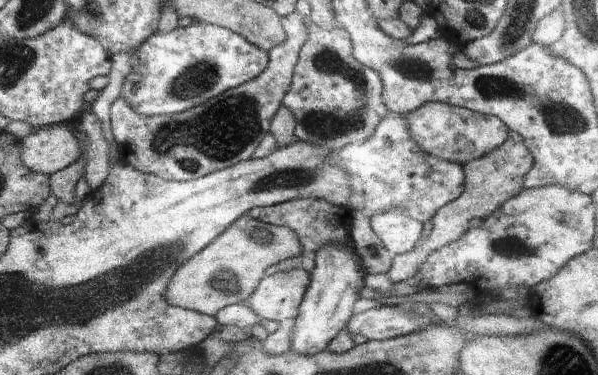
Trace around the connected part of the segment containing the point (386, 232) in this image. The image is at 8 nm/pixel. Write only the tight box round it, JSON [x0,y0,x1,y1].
[371,207,423,253]

